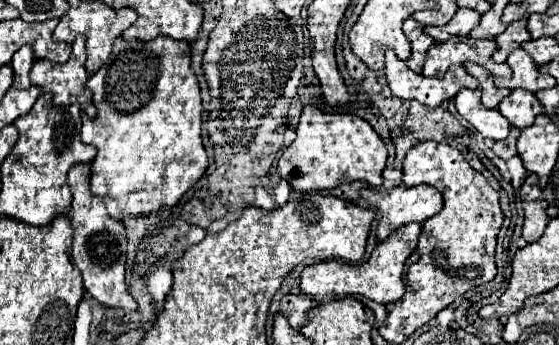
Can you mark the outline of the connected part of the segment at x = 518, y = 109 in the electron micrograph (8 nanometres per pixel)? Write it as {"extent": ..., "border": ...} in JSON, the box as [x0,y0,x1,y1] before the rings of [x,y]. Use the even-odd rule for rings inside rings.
{"extent":[499,89,543,129],"border":[[[515,89],[515,91],[511,91],[509,97],[505,97],[499,103],[499,111],[513,127],[525,129],[535,121],[535,117],[539,113],[543,113],[543,105],[531,91]]]}

